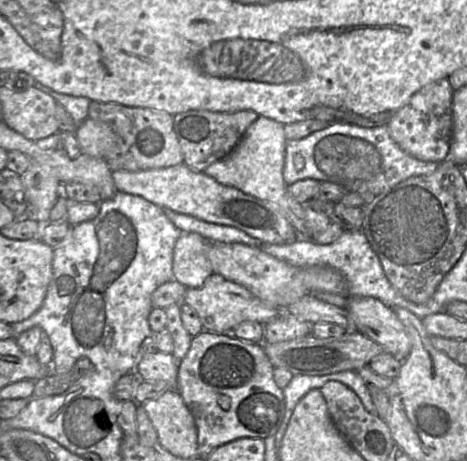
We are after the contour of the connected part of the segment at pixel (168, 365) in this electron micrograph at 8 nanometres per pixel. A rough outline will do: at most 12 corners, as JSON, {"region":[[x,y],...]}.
{"region":[[172,354],[141,357],[142,381],[164,381],[176,389],[179,362]]}

